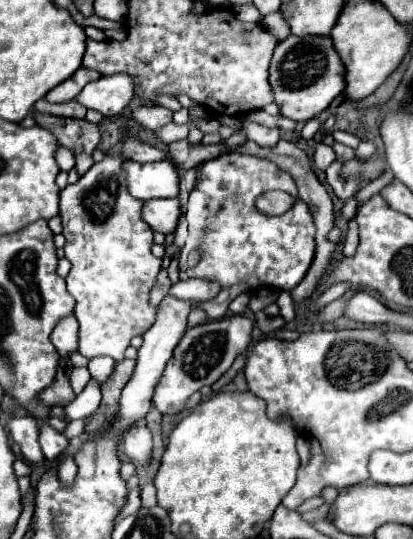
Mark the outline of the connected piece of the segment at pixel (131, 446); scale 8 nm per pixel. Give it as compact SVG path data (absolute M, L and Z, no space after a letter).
M132 425L130 431L126 429L120 439L120 447L124 455L136 467L150 467L152 463L152 435L144 425Z

